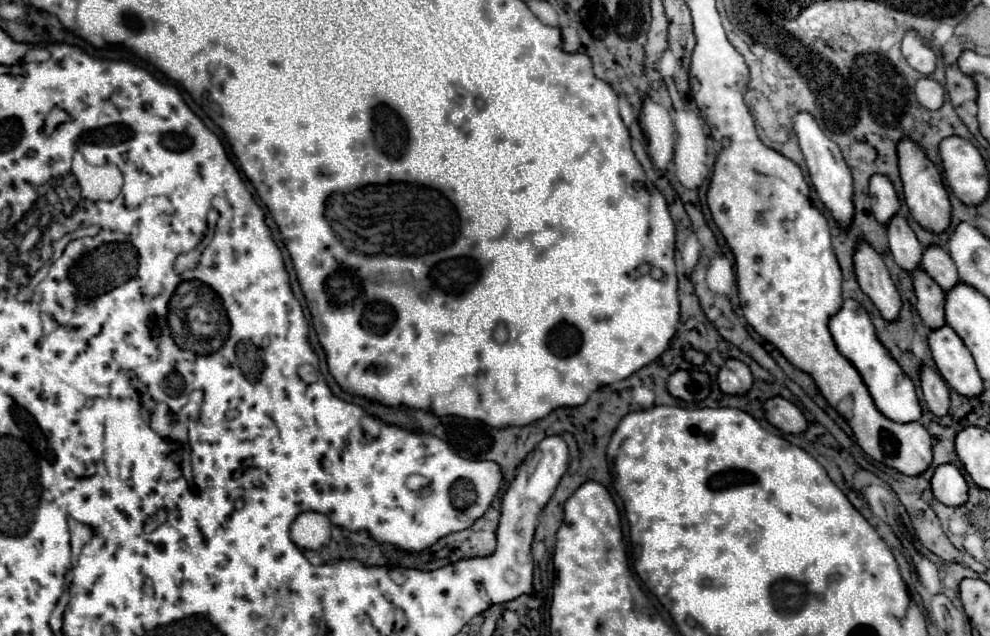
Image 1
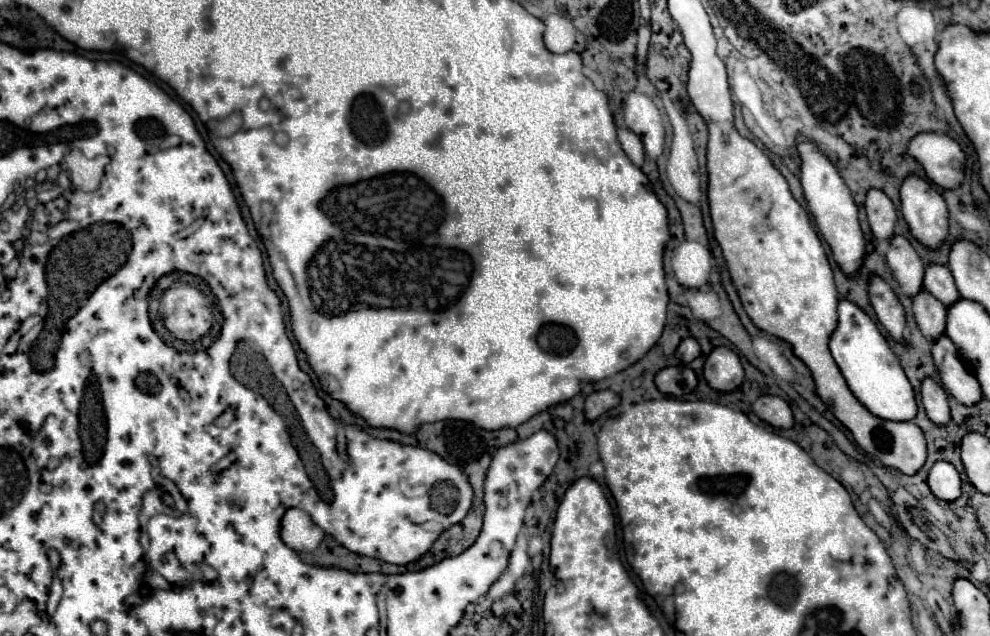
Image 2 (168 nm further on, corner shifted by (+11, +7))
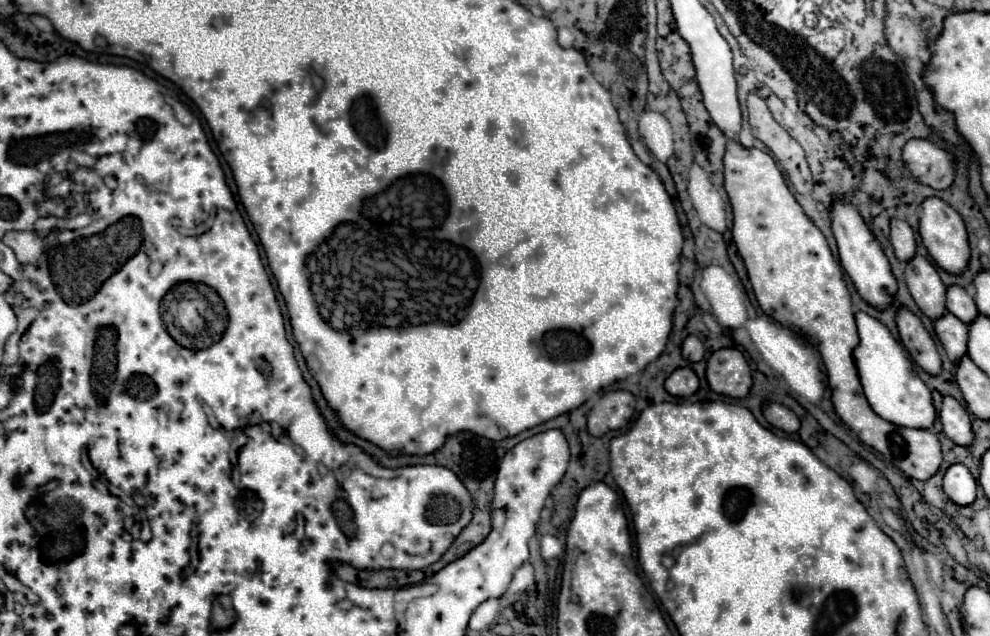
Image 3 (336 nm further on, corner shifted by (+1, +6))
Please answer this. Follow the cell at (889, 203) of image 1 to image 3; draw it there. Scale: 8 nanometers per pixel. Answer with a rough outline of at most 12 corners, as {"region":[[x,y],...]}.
{"region":[[892,219],[890,241],[898,261],[916,255],[914,231],[906,221]]}

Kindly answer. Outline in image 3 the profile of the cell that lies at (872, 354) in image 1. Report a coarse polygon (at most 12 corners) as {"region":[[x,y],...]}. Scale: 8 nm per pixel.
{"region":[[856,313],[856,367],[870,407],[930,429],[932,393],[886,325]]}

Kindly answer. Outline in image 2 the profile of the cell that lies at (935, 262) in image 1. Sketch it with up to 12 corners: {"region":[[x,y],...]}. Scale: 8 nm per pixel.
{"region":[[926,264],[924,288],[946,306],[960,298],[950,270]]}

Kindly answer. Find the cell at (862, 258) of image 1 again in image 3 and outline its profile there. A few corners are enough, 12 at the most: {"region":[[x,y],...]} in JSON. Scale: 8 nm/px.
{"region":[[898,311],[902,343],[930,375],[942,371],[936,345],[922,321]]}

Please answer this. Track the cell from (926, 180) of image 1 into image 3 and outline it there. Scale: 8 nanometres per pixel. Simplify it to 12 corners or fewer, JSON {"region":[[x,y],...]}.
{"region":[[942,199],[922,203],[920,237],[950,275],[970,261],[962,217]]}

